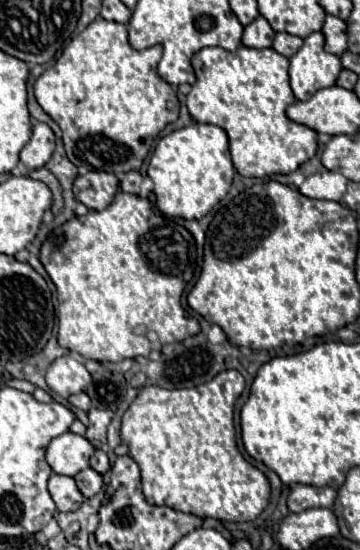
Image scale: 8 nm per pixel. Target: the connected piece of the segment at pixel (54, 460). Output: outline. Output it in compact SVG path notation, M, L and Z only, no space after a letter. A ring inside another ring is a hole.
M66 431L48 443L46 461L54 473L74 477L78 471L88 467L92 453L94 447L86 437Z

